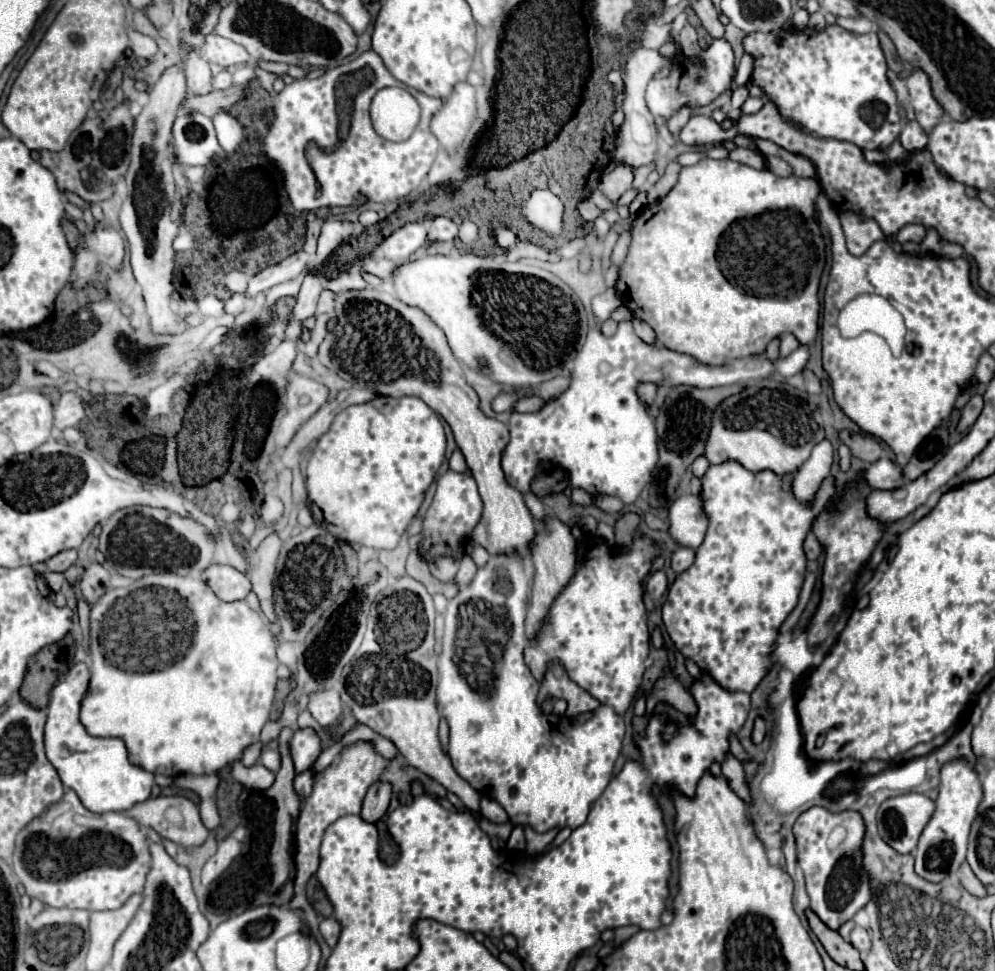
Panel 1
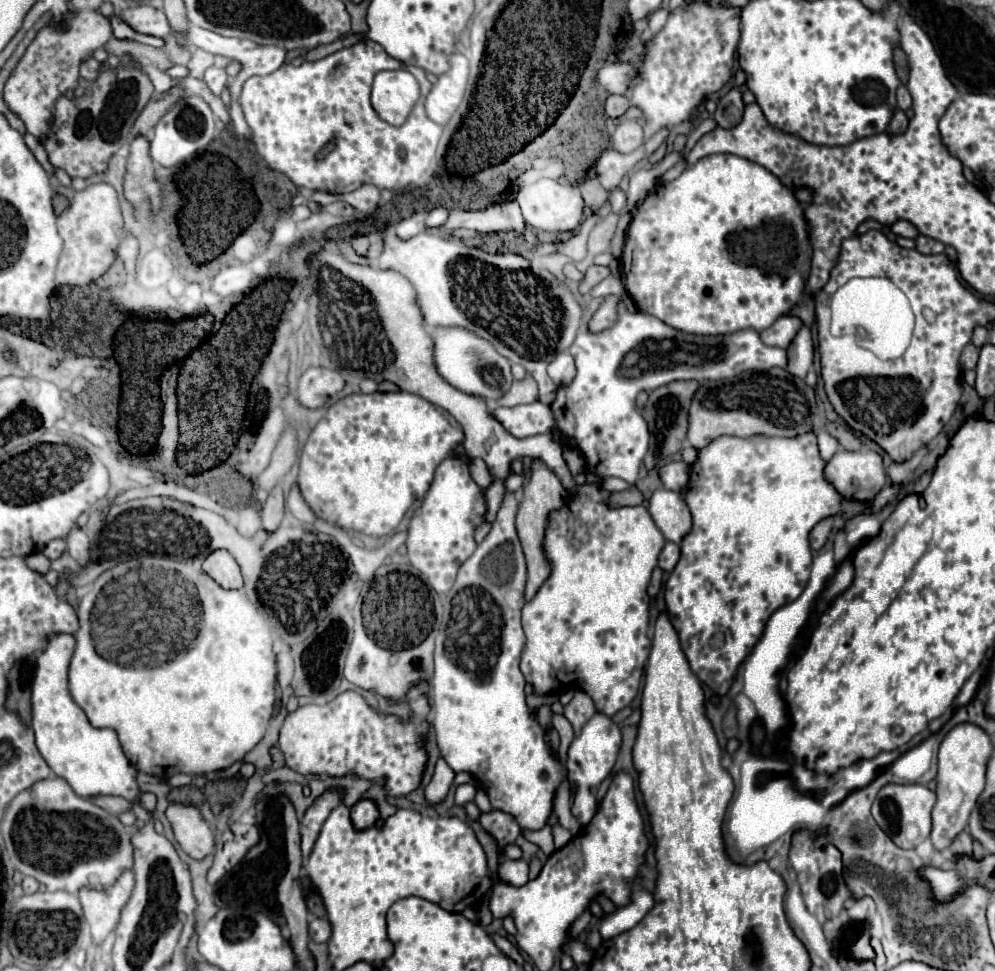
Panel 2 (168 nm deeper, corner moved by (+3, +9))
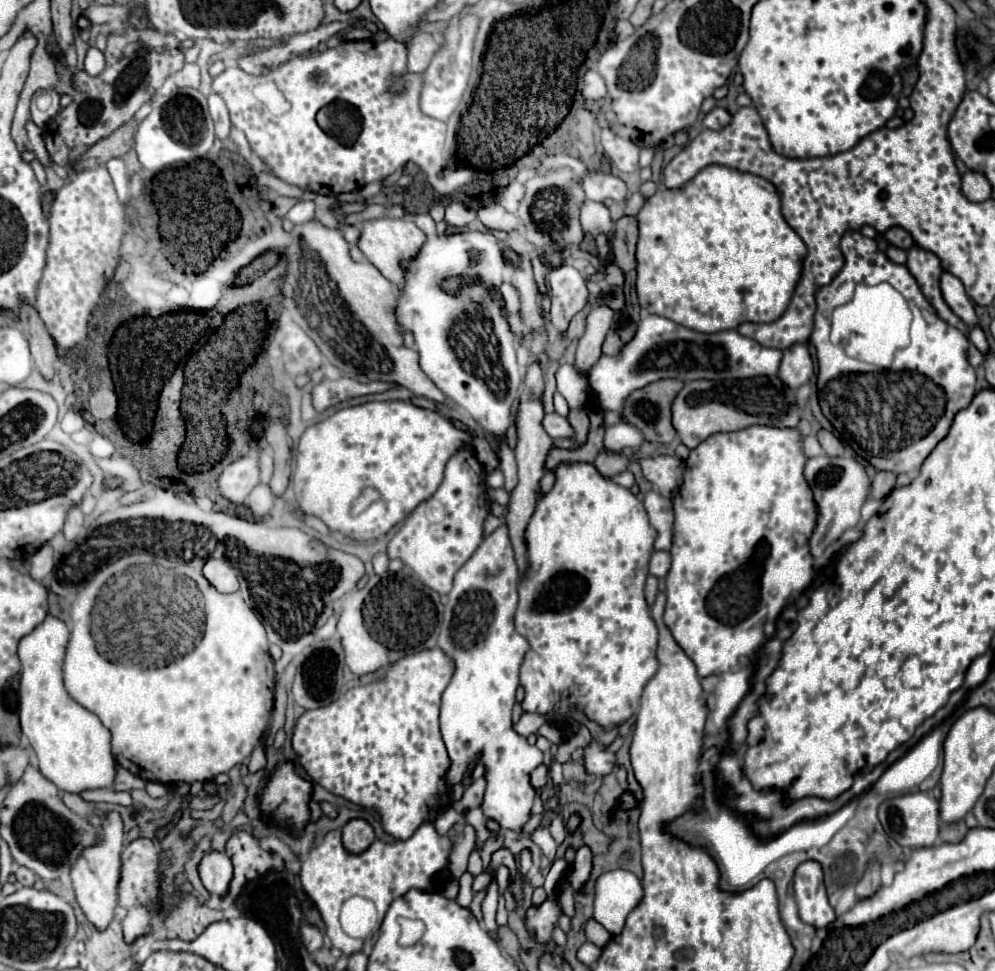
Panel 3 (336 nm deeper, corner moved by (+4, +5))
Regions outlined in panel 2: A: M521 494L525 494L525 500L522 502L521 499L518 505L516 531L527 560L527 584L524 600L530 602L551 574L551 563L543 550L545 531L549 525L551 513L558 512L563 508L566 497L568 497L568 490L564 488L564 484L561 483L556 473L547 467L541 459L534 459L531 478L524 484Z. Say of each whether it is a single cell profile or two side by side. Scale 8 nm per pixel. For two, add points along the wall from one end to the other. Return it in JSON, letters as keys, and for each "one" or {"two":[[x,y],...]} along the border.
{"A":"one"}

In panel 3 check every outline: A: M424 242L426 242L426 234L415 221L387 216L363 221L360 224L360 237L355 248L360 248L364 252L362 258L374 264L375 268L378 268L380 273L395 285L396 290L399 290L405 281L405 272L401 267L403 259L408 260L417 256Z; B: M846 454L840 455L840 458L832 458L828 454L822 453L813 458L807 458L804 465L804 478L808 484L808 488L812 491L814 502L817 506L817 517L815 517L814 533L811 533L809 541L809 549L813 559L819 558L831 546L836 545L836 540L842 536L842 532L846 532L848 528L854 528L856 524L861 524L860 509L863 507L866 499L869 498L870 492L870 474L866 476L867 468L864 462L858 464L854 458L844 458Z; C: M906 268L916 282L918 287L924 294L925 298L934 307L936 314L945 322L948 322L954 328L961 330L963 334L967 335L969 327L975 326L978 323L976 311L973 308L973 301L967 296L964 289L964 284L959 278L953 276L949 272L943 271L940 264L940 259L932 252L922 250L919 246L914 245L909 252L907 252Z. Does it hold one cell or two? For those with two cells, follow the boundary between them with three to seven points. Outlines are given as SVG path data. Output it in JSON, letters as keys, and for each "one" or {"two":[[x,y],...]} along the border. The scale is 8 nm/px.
{"A":"one","B":"one","C":{"two":[[943,271],[938,280],[941,296],[947,306],[968,327]]}}

